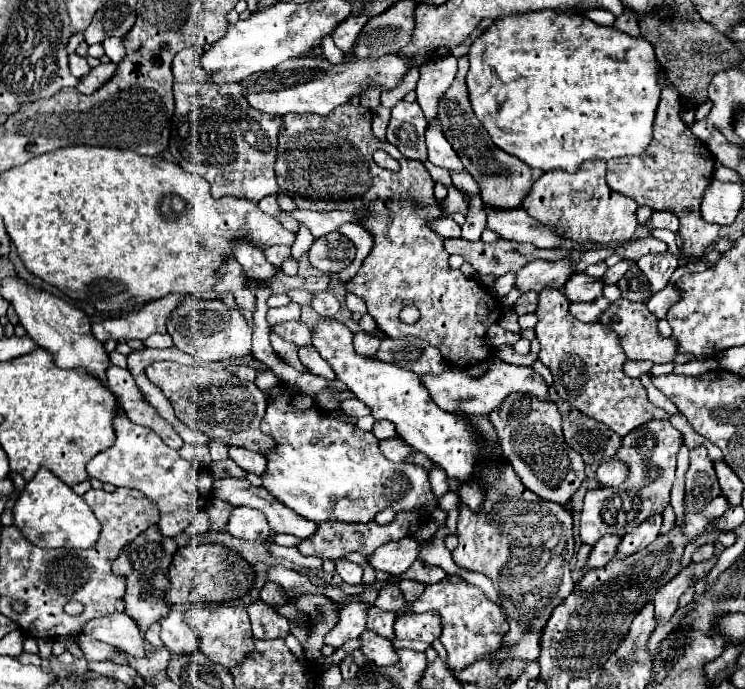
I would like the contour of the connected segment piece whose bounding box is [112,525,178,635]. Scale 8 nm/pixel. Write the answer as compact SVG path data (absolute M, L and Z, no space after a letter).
M156 525L148 527L148 531L140 533L132 543L126 543L120 549L120 555L112 561L112 573L126 579L126 615L132 617L142 635L160 619L164 619L170 613L170 605L164 601L164 595L168 591L168 569L178 551L178 545L172 537L164 537Z

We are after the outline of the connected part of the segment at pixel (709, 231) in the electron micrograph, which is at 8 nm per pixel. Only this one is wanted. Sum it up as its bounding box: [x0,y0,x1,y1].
[606,73,718,263]

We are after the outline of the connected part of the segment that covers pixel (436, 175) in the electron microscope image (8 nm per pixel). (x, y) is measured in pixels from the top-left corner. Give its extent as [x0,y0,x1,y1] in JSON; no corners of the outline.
[424,161,452,187]

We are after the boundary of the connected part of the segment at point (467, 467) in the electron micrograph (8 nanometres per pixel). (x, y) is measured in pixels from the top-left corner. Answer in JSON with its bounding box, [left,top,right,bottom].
[312,319,482,511]

